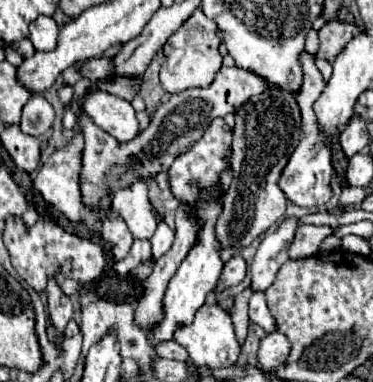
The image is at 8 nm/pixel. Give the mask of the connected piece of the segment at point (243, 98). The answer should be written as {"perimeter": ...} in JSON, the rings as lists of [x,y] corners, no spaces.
{"perimeter":[[[221,66],[211,86],[171,94],[171,98],[155,110],[149,128],[139,132],[131,142],[117,142],[115,138],[111,138],[111,134],[99,130],[99,126],[95,126],[95,122],[91,122],[87,114],[75,112],[77,128],[83,132],[85,138],[85,154],[81,170],[83,202],[87,206],[97,206],[103,196],[115,194],[119,188],[129,186],[139,178],[155,176],[157,172],[167,170],[179,152],[185,152],[193,142],[197,142],[203,136],[205,128],[213,118],[235,112],[243,102],[247,102],[247,98],[261,94],[267,88],[269,88],[267,82],[263,82],[259,74],[251,74],[251,70],[243,70],[239,66],[233,68]]]}

